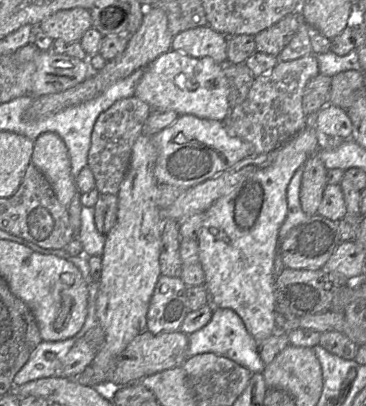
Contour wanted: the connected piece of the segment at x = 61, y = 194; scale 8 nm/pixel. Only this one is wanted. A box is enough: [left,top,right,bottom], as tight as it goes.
[31,132,78,208]

